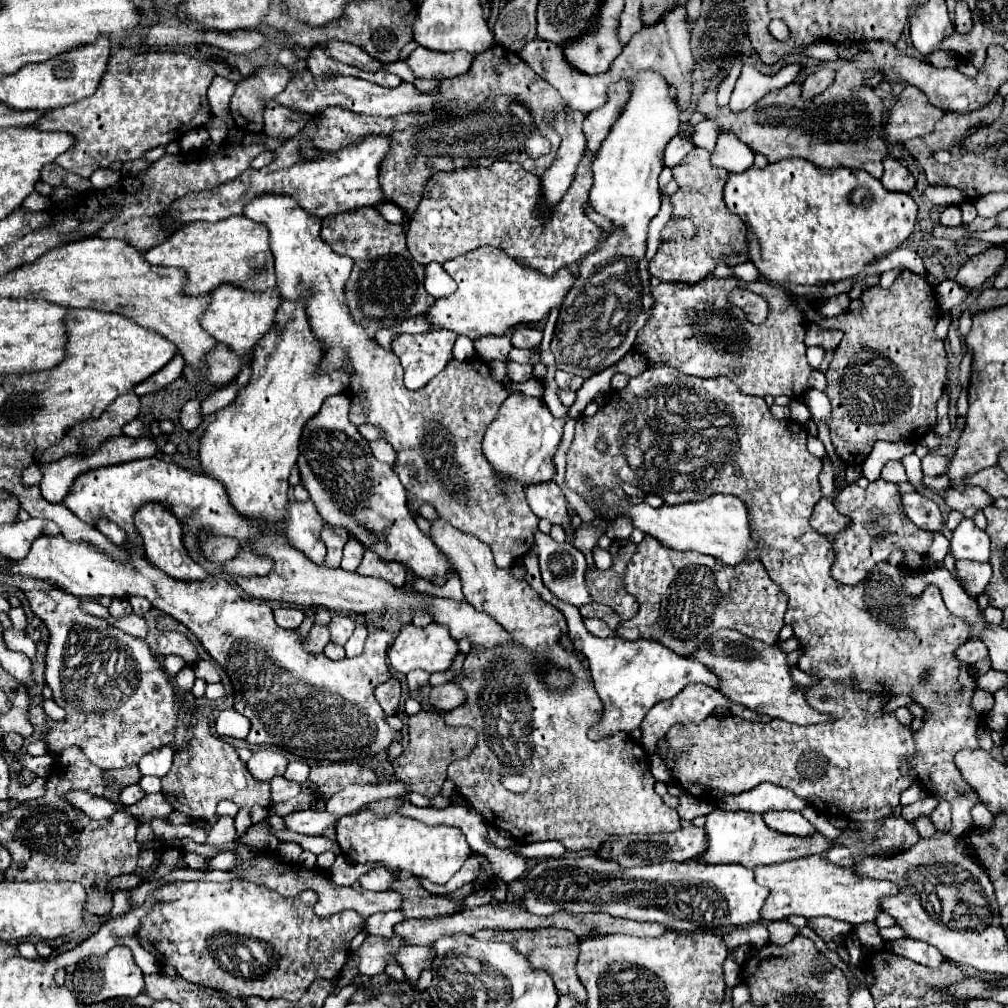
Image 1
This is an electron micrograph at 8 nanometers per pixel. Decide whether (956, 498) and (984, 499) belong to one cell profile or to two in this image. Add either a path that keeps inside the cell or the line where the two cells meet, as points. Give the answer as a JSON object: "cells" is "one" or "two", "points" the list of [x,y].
{"cells":"one","points":[[970,499]]}

